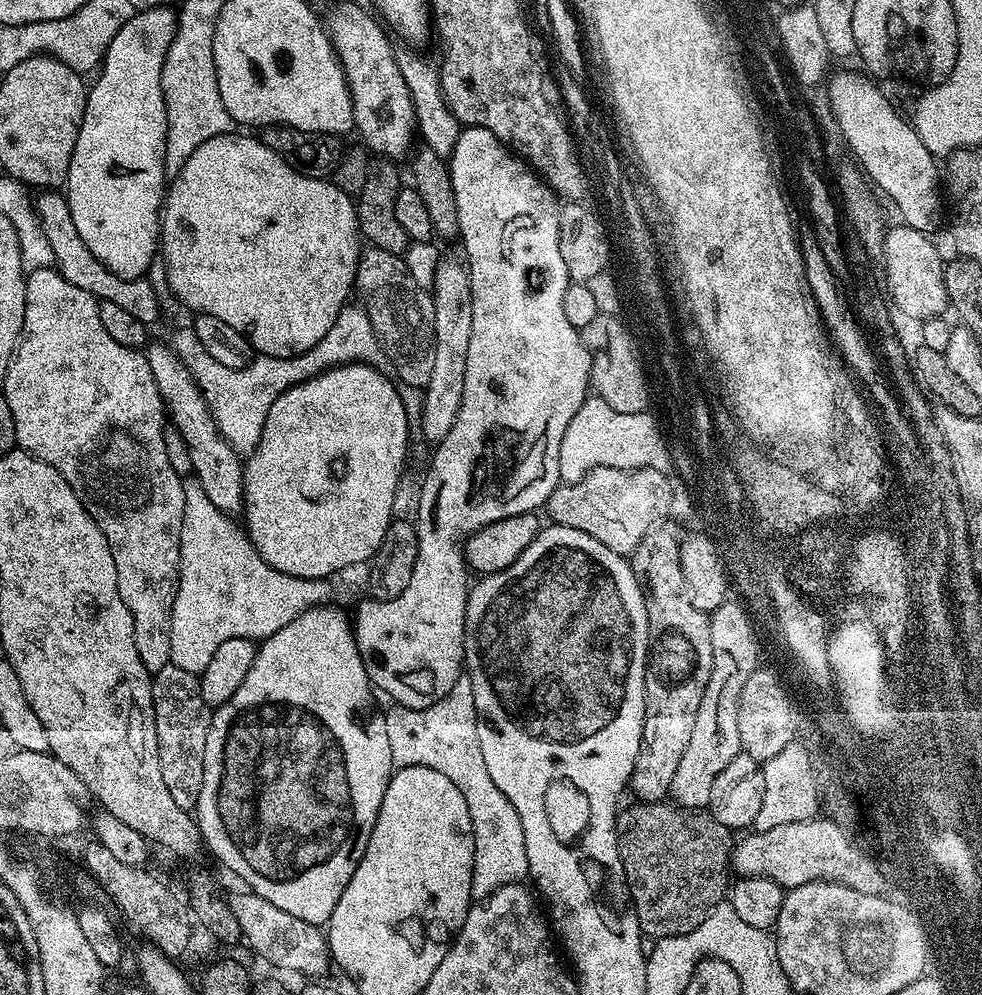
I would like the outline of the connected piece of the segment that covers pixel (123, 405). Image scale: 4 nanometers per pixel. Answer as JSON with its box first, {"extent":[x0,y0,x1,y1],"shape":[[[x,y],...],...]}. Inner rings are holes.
{"extent":[2,267,185,674],"shape":[[[55,267],[43,268],[38,272],[29,272],[26,276],[26,302],[24,303],[24,331],[20,333],[20,342],[12,354],[8,364],[8,372],[2,378],[2,394],[6,402],[10,402],[10,410],[14,414],[14,430],[16,443],[23,451],[37,456],[42,462],[54,466],[66,482],[78,494],[82,506],[98,522],[98,530],[106,534],[106,542],[110,546],[110,554],[114,554],[116,573],[118,574],[118,594],[122,594],[122,602],[126,602],[126,610],[134,618],[134,638],[138,646],[138,656],[142,658],[142,666],[150,674],[161,672],[170,662],[170,618],[174,610],[174,598],[180,585],[180,531],[182,530],[182,514],[184,513],[185,481],[170,466],[170,457],[166,455],[164,430],[166,427],[166,409],[164,399],[160,396],[158,382],[154,382],[154,374],[150,374],[150,362],[143,351],[118,346],[110,334],[106,334],[106,326],[102,326],[100,306],[96,297],[86,290],[74,286],[74,282],[66,282],[66,278],[56,271]]]}

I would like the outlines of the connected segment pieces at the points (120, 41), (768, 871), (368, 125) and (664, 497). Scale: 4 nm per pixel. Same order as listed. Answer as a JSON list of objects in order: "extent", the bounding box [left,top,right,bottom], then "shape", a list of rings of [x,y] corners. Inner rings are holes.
[{"extent":[66,6,177,280],"shape":[[[165,6],[137,11],[132,20],[122,26],[105,50],[96,85],[87,89],[88,101],[84,107],[82,126],[70,158],[66,195],[74,227],[78,229],[82,242],[86,242],[90,254],[94,254],[106,270],[127,280],[147,277],[148,267],[160,246],[160,222],[166,195],[164,155],[168,133],[166,102],[162,94],[162,66],[166,62],[170,42],[174,42],[177,23],[177,9]]]},{"extent":[730,818,890,896],"shape":[[[815,818],[791,822],[765,832],[756,830],[748,835],[752,834],[733,847],[730,868],[737,877],[761,876],[779,884],[784,890],[815,880],[830,880],[862,894],[879,896],[889,891],[890,882],[879,876],[875,864],[869,863],[868,857],[850,842],[840,827],[833,827],[831,820]]]},{"extent":[326,4,417,158],"shape":[[[354,4],[334,5],[328,12],[328,20],[326,16],[326,27],[348,83],[352,122],[355,131],[360,131],[364,139],[363,147],[380,158],[407,157],[413,147],[412,136],[414,140],[417,131],[416,115],[410,92],[398,70],[394,47],[384,34],[385,29],[378,20],[376,22]]]},{"extent":[546,468,672,557],"shape":[[[596,468],[573,484],[561,483],[553,490],[546,505],[547,519],[553,524],[565,524],[574,530],[582,530],[582,534],[598,538],[602,546],[610,546],[610,550],[620,556],[631,557],[638,542],[642,542],[644,535],[659,525],[672,508],[672,484],[664,475],[658,468],[637,468],[631,472],[624,472],[620,468]]]}]

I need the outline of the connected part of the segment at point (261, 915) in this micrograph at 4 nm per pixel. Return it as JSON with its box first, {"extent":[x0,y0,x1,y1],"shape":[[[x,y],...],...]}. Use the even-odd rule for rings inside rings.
{"extent":[227,890,331,978],"shape":[[[251,890],[234,892],[227,895],[227,902],[234,918],[238,920],[243,939],[264,960],[276,968],[288,972],[300,972],[308,978],[320,978],[331,967],[331,952],[325,931],[313,921],[297,918],[286,910],[266,902],[264,898]]]}

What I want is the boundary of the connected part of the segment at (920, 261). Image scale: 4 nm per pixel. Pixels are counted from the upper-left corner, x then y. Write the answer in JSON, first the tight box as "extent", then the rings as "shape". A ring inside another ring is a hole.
{"extent":[884,222,950,320],"shape":[[[903,222],[897,228],[889,227],[884,233],[884,255],[888,262],[888,281],[895,296],[896,304],[912,316],[924,316],[931,320],[934,316],[944,316],[950,305],[944,281],[945,261],[940,260],[940,252],[932,245],[933,237],[927,232],[919,232]]]}

